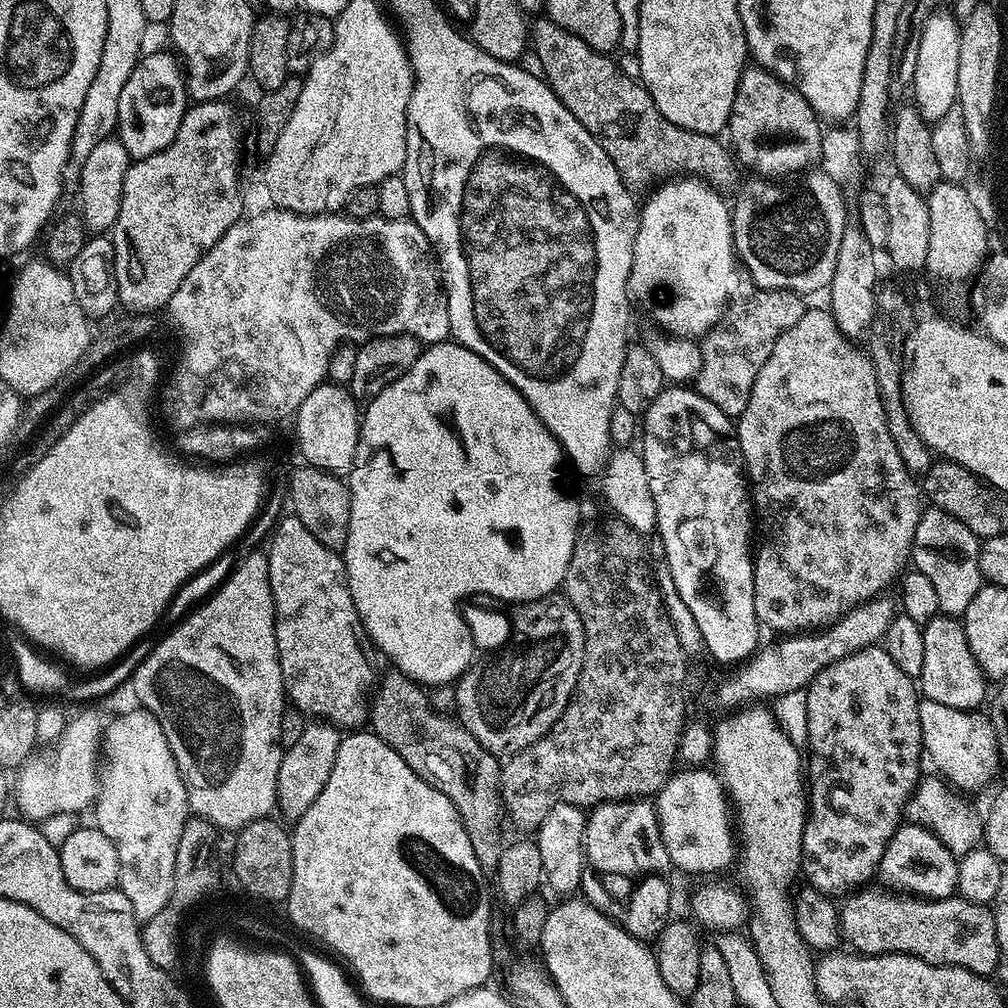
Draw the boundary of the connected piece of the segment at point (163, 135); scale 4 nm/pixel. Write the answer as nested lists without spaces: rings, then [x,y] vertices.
[[[168,52],[141,55],[134,74],[130,74],[130,82],[126,82],[122,89],[122,98],[118,98],[118,139],[124,144],[129,157],[149,156],[170,146],[189,107],[185,73],[177,57]]]

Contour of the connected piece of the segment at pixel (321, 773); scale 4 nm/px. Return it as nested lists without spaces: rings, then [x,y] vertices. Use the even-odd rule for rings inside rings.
[[[308,722],[302,730],[302,738],[298,738],[294,746],[283,749],[278,766],[276,802],[282,802],[278,812],[285,821],[300,820],[302,814],[306,814],[306,810],[314,806],[314,798],[322,794],[322,786],[326,786],[326,781],[330,778],[330,770],[334,770],[334,758],[338,758],[341,739],[342,732],[339,727],[327,722]]]

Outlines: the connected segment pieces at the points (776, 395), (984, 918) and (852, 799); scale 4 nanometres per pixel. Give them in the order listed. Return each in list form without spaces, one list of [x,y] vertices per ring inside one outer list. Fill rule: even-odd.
[[[809,307],[802,314],[802,318],[798,318],[798,322],[794,322],[794,326],[790,326],[790,330],[783,332],[778,338],[778,342],[774,342],[774,350],[770,354],[770,358],[766,358],[766,362],[758,370],[758,374],[754,378],[754,390],[750,390],[750,402],[746,402],[746,410],[738,417],[736,424],[736,435],[740,437],[740,449],[744,455],[744,466],[746,469],[747,479],[750,481],[750,495],[754,501],[754,512],[758,517],[758,532],[764,535],[764,541],[759,541],[758,547],[754,552],[754,563],[752,564],[752,573],[754,574],[754,610],[756,617],[761,625],[769,624],[772,628],[784,632],[780,634],[808,634],[813,630],[823,630],[836,623],[837,620],[843,619],[852,609],[864,604],[868,600],[877,599],[881,595],[883,588],[888,588],[892,583],[897,583],[898,577],[905,571],[906,565],[909,563],[912,554],[912,543],[914,542],[914,530],[918,528],[918,522],[922,511],[922,488],[918,483],[917,477],[913,475],[907,465],[902,460],[902,455],[898,452],[894,438],[891,437],[890,430],[887,429],[887,416],[883,410],[883,398],[880,394],[879,382],[877,380],[876,368],[872,363],[869,353],[863,347],[857,346],[853,341],[844,335],[844,331],[836,325],[836,317],[831,311],[820,308]]]
[[[868,890],[849,895],[838,912],[843,939],[849,940],[857,953],[884,956],[888,952],[901,952],[931,964],[965,968],[987,977],[1001,966],[996,918],[988,904],[976,904],[956,894],[947,900],[930,900],[864,891]]]
[[[869,646],[851,652],[850,655],[826,666],[812,679],[812,683],[806,689],[806,714],[808,715],[808,736],[806,744],[812,747],[812,752],[816,755],[816,761],[812,764],[812,769],[807,769],[806,776],[810,781],[810,807],[806,812],[804,821],[804,837],[802,838],[802,858],[800,867],[802,876],[808,879],[807,883],[815,888],[817,892],[823,892],[829,898],[847,897],[855,893],[857,889],[868,879],[877,875],[880,860],[884,857],[884,851],[888,849],[888,844],[892,841],[892,835],[902,826],[902,817],[905,815],[905,805],[911,799],[916,786],[922,779],[921,744],[923,736],[920,733],[919,724],[919,704],[918,688],[913,677],[909,673],[898,670],[894,666],[894,658],[890,658],[888,651],[882,646]]]

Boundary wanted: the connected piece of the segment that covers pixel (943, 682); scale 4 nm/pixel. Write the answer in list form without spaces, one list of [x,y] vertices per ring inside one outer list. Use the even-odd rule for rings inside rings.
[[[941,614],[923,625],[923,629],[922,670],[918,673],[918,688],[923,699],[940,702],[948,707],[979,709],[984,700],[986,677],[974,653],[970,651],[970,642],[966,642],[963,623],[955,616]]]

